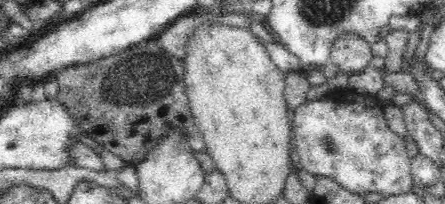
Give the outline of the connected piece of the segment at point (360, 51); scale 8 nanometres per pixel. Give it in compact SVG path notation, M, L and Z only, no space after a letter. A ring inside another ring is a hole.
M339 35L330 51L330 62L349 75L365 69L371 59L370 43L359 35Z

